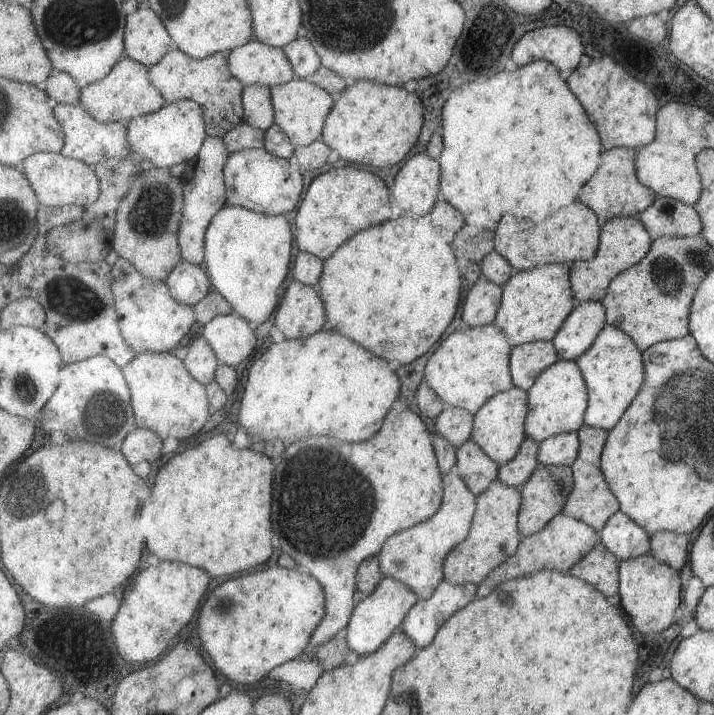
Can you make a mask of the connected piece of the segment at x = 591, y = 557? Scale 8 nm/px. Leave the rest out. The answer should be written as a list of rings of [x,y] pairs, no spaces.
[[[600,542],[569,572],[592,584],[605,596],[613,596],[617,594],[617,559]]]

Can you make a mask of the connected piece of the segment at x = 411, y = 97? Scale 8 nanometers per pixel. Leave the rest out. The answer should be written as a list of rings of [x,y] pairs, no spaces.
[[[361,79],[354,85],[346,88],[341,98],[336,101],[331,114],[326,120],[323,140],[334,149],[341,158],[353,162],[354,165],[373,166],[373,168],[385,168],[398,165],[405,160],[411,152],[411,148],[417,144],[421,130],[425,123],[425,110],[423,100],[417,96],[417,92],[407,92],[399,85],[382,85],[370,80]]]

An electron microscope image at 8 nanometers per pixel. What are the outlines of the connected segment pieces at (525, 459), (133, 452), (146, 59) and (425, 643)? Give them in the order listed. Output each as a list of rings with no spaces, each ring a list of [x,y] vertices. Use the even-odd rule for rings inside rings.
[[[528,436],[516,458],[501,466],[498,478],[509,486],[524,487],[540,466],[539,451],[540,442]]]
[[[138,428],[125,439],[122,451],[132,465],[143,461],[154,463],[162,455],[164,440],[154,430]]]
[[[137,9],[128,15],[125,29],[126,54],[152,67],[177,48],[164,20],[152,9]]]
[[[444,580],[431,598],[419,599],[409,611],[401,630],[415,641],[419,650],[428,647],[436,639],[441,627],[477,598],[476,584],[453,584]]]

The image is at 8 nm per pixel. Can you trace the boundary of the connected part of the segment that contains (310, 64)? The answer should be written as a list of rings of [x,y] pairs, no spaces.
[[[307,36],[294,40],[284,46],[284,49],[296,69],[297,76],[302,79],[306,79],[322,67],[321,57]]]

